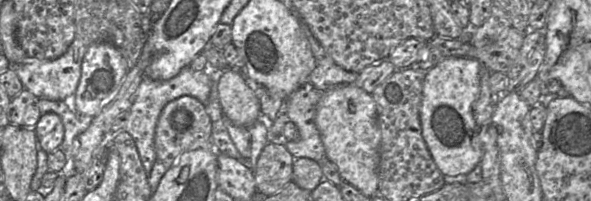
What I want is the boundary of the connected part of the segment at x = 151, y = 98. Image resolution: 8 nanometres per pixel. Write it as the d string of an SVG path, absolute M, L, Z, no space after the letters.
M190 66L183 68L175 77L166 80L153 80L144 76L138 89L136 90L133 103L129 109L129 118L126 131L131 135L136 145L141 163L147 175L150 174L152 167L157 160L154 138L158 117L162 109L171 101L181 96L191 96L202 104L206 104L211 93L211 79L209 72L193 71Z

